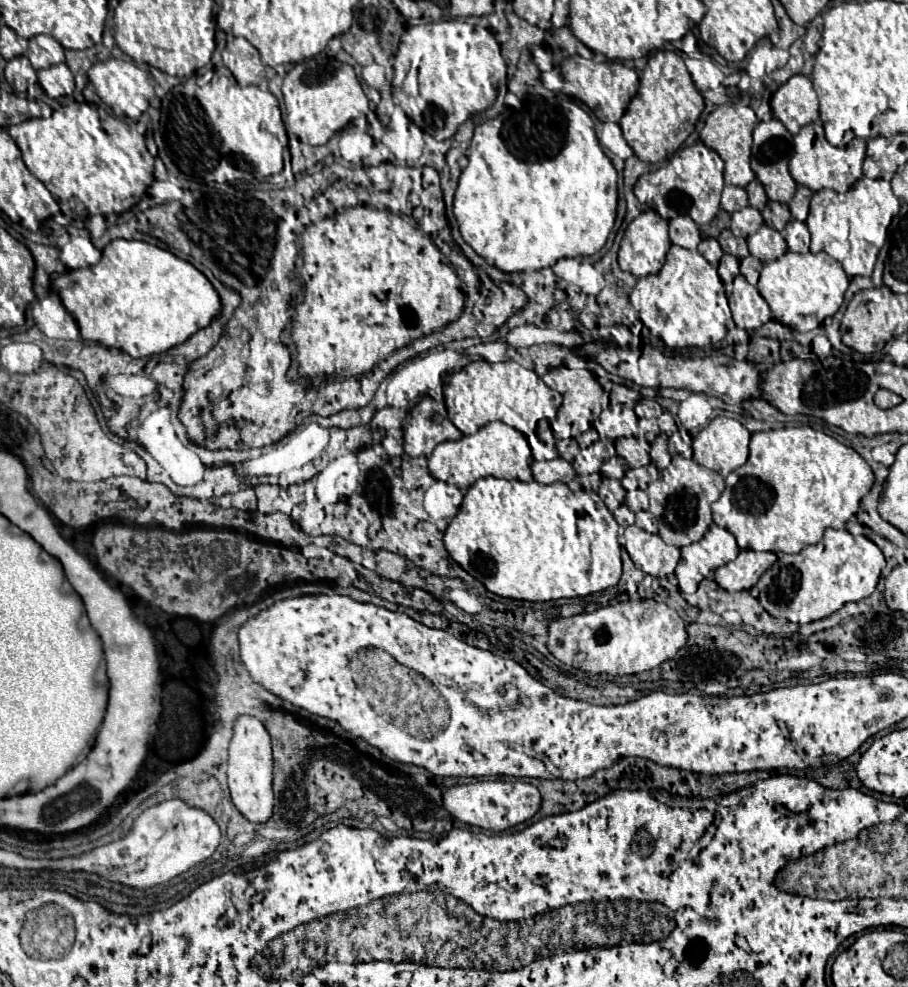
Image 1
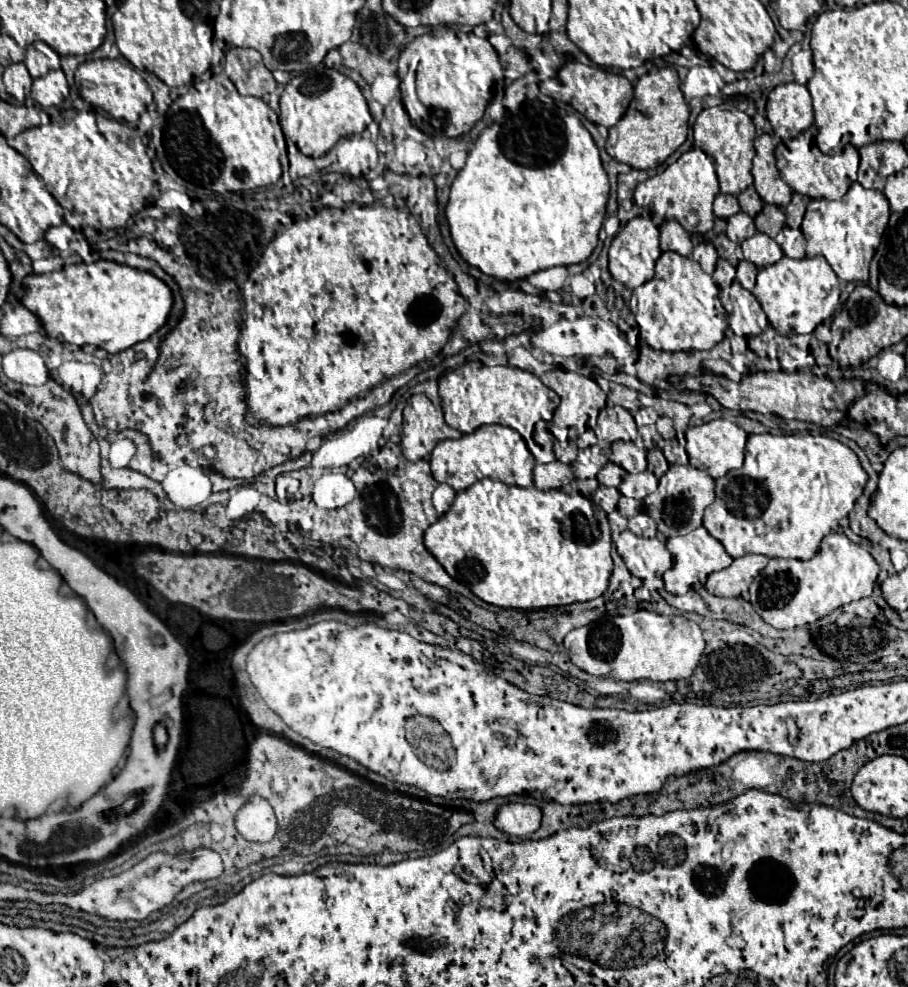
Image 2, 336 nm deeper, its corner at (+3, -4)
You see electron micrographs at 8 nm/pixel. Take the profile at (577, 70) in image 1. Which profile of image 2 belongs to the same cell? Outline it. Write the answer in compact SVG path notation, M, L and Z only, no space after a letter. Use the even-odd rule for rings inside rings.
M567 62L559 70L559 79L557 77L548 79L542 82L539 88L543 94L554 100L571 104L587 120L595 124L603 124L607 128L619 122L629 102L633 100L633 86L625 76L603 70L599 66L585 66L581 62Z

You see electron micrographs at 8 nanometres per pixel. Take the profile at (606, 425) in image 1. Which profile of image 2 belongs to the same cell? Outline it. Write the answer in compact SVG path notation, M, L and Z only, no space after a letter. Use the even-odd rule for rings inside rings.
M606 406L597 418L594 433L598 441L613 443L637 438L637 425L631 413L621 406Z

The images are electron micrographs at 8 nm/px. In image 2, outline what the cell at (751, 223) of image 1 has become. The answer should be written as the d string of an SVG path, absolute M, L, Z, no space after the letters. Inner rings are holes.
M739 212L739 214L735 214L735 216L731 216L731 218L727 220L727 232L725 232L725 234L727 234L727 238L733 240L735 244L741 244L743 240L751 238L755 232L757 232L757 230L755 230L753 218L747 216L745 212Z

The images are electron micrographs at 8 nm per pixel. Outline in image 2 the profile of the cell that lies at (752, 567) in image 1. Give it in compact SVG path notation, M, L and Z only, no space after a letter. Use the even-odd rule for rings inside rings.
M747 554L741 558L735 558L729 568L723 568L719 572L709 574L705 588L713 596L743 596L749 590L749 584L753 578L767 566L769 558L759 554Z

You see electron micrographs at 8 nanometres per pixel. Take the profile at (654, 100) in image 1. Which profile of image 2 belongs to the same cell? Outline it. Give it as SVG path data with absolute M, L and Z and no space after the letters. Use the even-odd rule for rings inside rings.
M667 66L667 68L661 68L657 72L651 72L651 74L645 74L637 80L635 84L635 98L631 100L625 116L619 120L617 124L617 134L615 134L615 126L609 128L609 138L607 138L607 144L605 144L605 150L611 158L615 158L617 162L623 162L631 168L637 168L637 170L649 170L649 168L657 168L661 166L687 138L687 120L689 120L689 106L683 98L683 92L679 88L679 76L677 76L677 70L673 66Z

